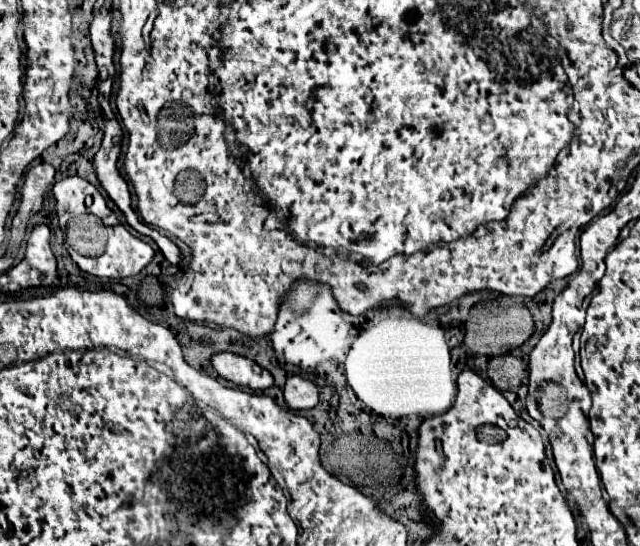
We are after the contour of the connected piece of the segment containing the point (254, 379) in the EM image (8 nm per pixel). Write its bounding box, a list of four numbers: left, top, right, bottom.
[212,352,274,390]

